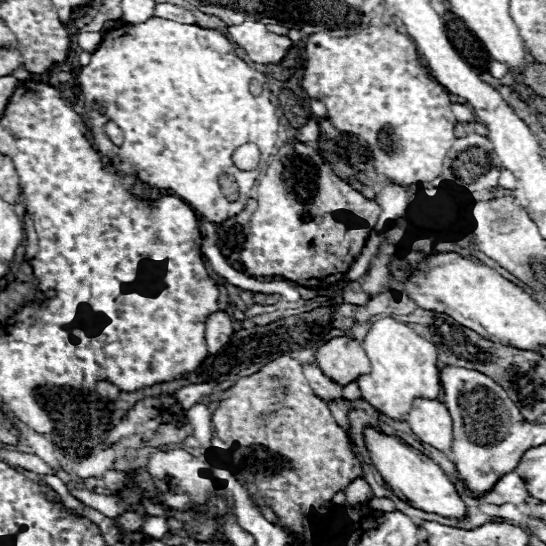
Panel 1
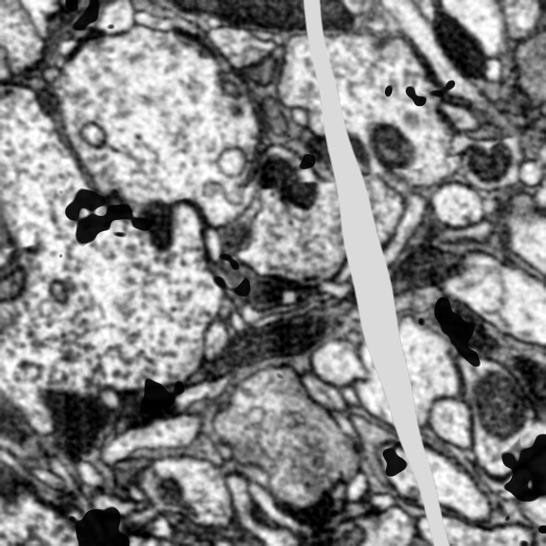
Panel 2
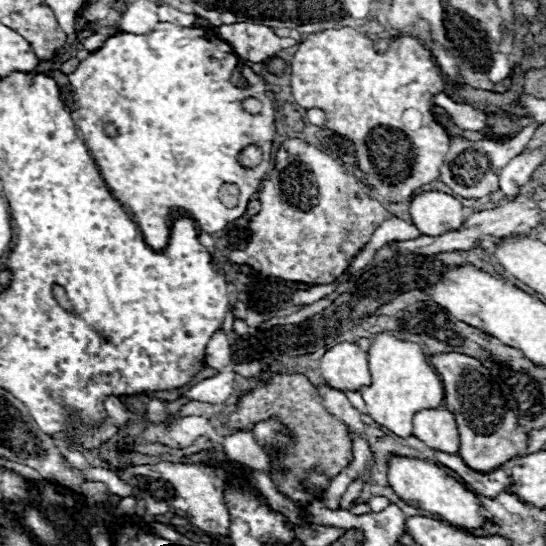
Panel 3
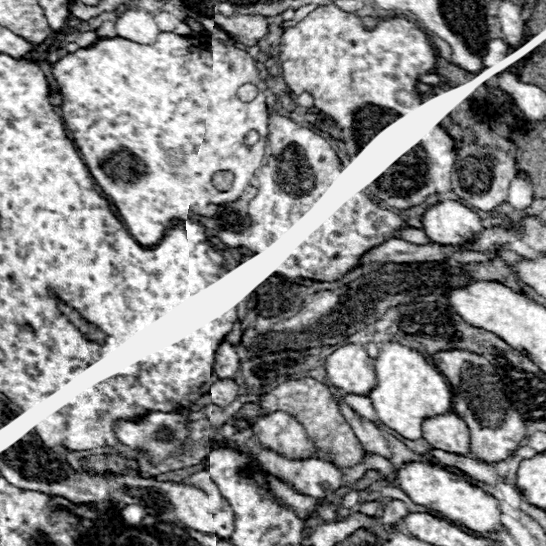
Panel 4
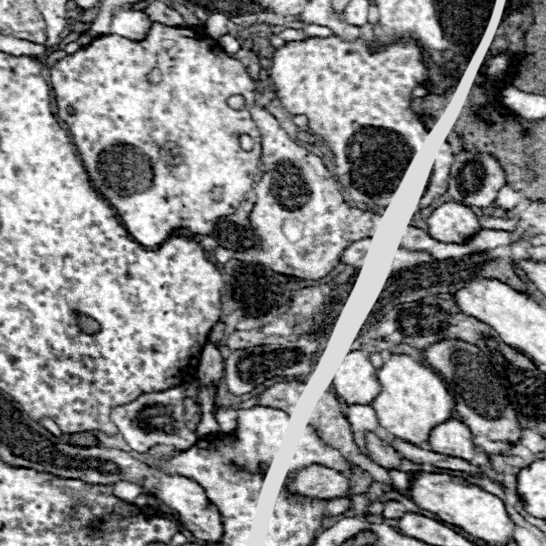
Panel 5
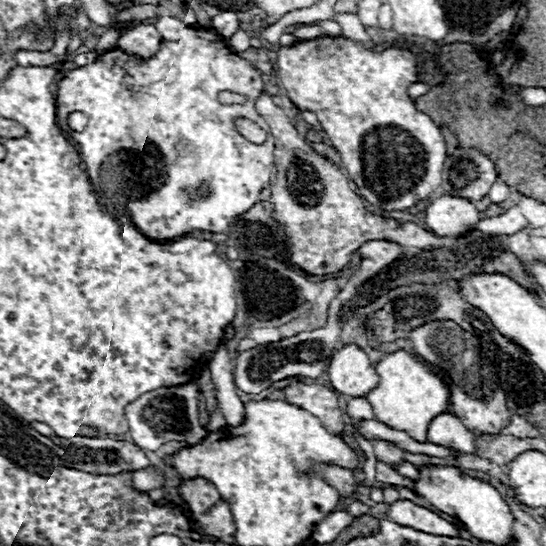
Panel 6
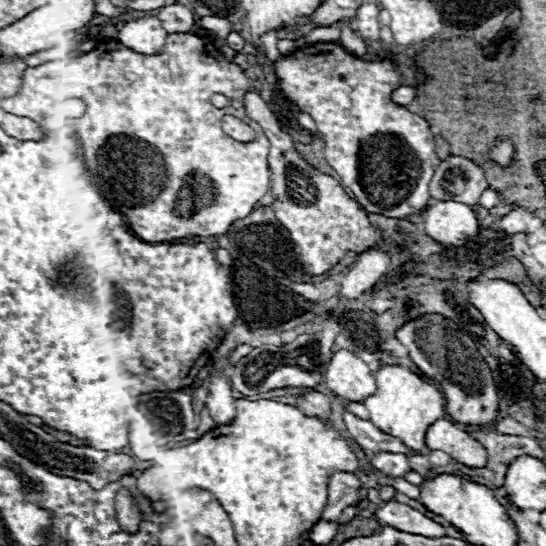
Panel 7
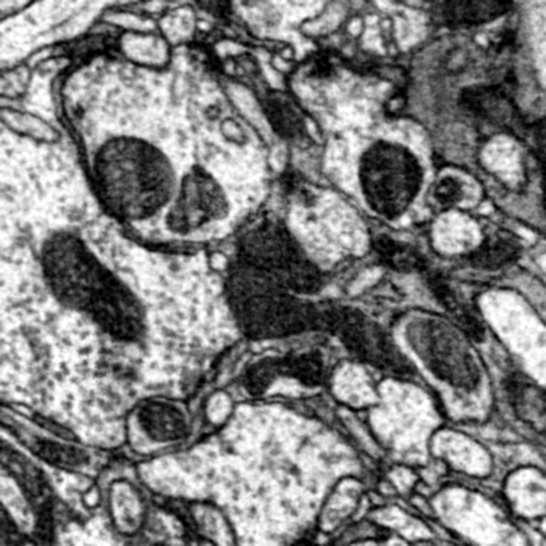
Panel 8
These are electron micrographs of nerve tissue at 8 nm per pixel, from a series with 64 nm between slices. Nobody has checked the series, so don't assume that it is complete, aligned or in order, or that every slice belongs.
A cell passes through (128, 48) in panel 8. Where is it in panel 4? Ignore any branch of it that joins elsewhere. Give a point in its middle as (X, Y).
(139, 27)

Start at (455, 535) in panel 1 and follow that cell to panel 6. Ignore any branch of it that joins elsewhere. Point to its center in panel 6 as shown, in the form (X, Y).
(404, 512)

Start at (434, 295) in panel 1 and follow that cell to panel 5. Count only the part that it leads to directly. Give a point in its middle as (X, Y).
(522, 324)

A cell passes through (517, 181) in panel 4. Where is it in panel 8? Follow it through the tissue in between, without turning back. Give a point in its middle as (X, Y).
(487, 208)

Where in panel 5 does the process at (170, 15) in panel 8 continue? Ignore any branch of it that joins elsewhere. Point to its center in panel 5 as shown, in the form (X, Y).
(159, 12)

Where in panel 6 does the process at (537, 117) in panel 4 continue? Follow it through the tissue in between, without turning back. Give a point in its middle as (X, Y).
(537, 97)

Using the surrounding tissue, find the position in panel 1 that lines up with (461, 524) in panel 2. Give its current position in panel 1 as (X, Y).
(445, 528)

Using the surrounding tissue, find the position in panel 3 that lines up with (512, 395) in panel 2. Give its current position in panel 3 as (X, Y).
(495, 399)

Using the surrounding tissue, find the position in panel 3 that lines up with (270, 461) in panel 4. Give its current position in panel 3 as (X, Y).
(265, 464)

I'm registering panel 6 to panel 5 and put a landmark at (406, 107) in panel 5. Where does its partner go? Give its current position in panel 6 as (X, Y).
(416, 102)

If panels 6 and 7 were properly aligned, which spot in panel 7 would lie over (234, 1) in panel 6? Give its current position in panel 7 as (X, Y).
(230, 4)

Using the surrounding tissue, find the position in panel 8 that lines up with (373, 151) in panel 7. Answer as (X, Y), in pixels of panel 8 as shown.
(374, 156)

